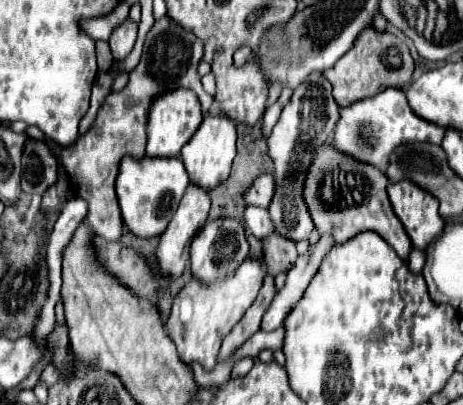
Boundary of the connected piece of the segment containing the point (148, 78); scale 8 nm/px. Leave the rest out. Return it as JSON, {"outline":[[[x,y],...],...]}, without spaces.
{"outline":[[[168,16],[154,22],[150,32],[144,40],[144,50],[138,66],[130,72],[128,84],[116,92],[106,96],[104,104],[100,106],[94,124],[90,130],[76,142],[76,146],[62,148],[48,140],[50,150],[56,158],[62,158],[62,164],[70,178],[70,188],[76,192],[76,196],[84,198],[90,206],[86,222],[90,228],[106,240],[120,240],[122,236],[122,214],[118,206],[118,198],[114,192],[114,182],[118,176],[118,166],[122,158],[132,156],[140,160],[144,156],[146,148],[146,124],[148,124],[148,110],[156,96],[164,92],[172,92],[174,88],[188,88],[192,90],[200,104],[202,112],[208,112],[212,106],[212,96],[204,92],[200,76],[198,76],[198,64],[204,56],[204,44],[198,36],[184,30],[180,24],[170,20]]]}

